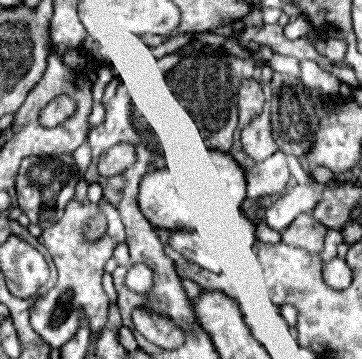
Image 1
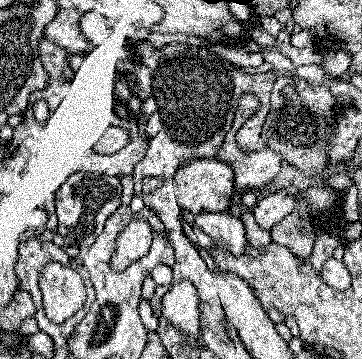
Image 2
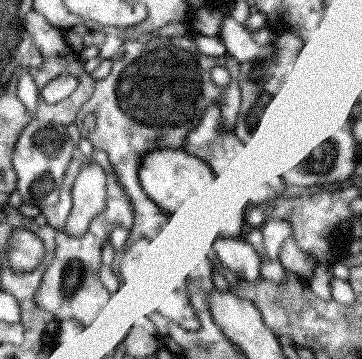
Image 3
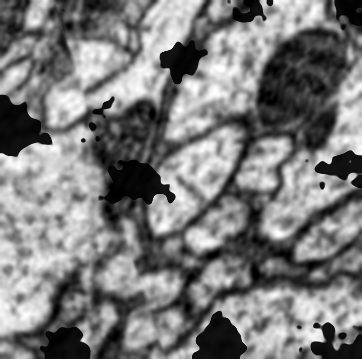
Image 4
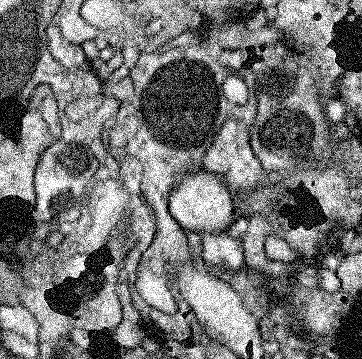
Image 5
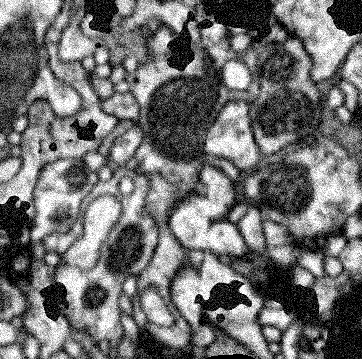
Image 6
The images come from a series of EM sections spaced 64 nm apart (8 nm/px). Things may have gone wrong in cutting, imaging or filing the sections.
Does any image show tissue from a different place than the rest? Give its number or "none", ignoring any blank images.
4

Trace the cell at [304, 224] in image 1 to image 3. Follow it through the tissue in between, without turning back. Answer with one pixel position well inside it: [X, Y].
[292, 258]

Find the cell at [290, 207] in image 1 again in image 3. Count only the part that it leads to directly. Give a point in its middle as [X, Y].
[276, 232]

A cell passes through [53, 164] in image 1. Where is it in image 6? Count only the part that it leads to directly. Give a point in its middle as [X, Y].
[62, 186]

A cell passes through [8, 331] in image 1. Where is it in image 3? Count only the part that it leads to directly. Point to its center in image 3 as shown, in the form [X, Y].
[13, 334]

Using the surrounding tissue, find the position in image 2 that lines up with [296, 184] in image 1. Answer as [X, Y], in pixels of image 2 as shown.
[289, 180]

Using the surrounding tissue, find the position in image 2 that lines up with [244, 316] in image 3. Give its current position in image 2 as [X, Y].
[229, 290]

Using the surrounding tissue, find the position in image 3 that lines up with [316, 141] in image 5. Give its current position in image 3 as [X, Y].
[339, 160]

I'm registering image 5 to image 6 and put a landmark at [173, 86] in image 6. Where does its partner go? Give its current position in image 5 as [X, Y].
[174, 70]

